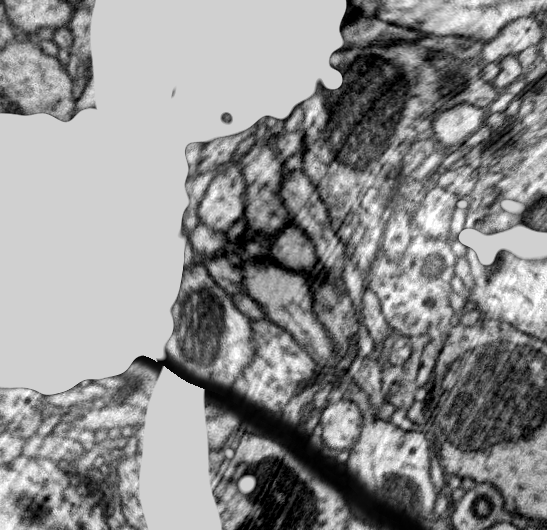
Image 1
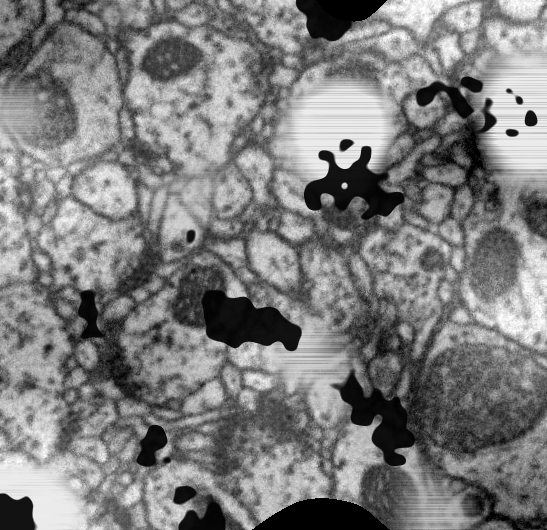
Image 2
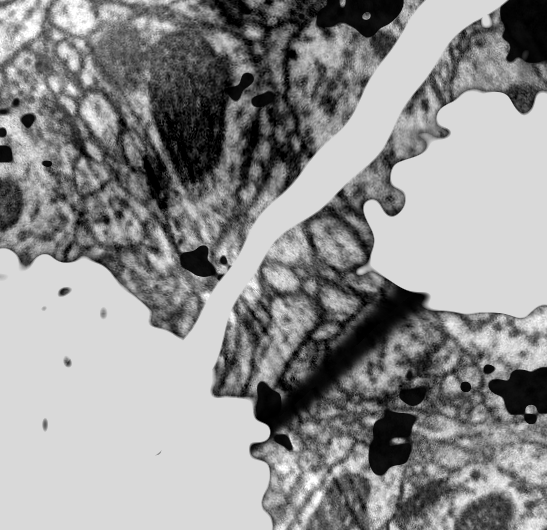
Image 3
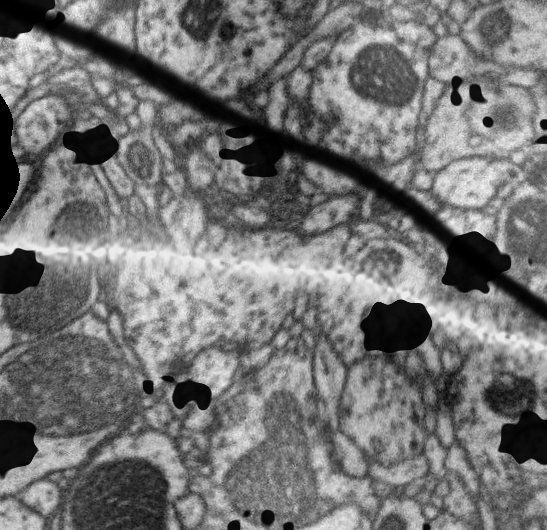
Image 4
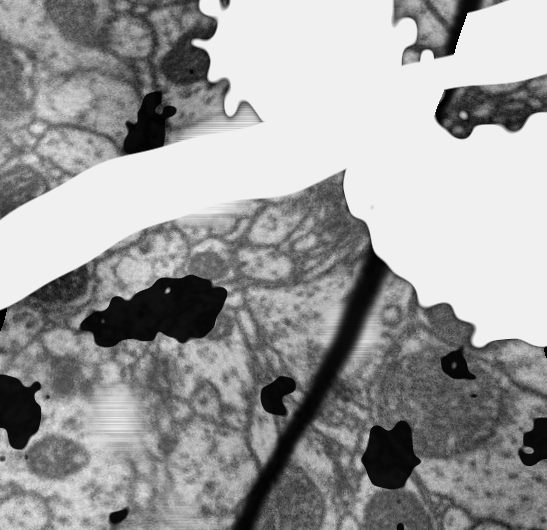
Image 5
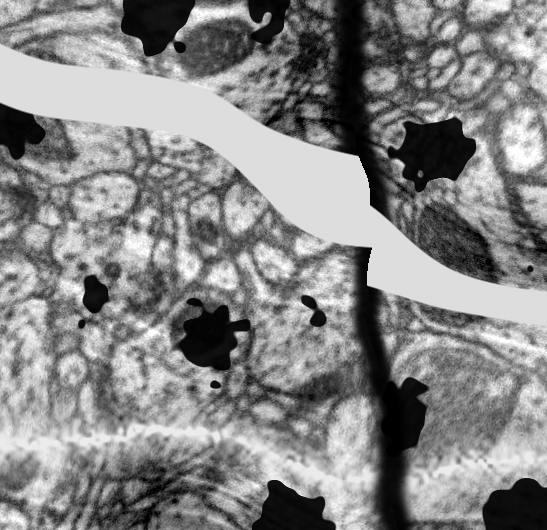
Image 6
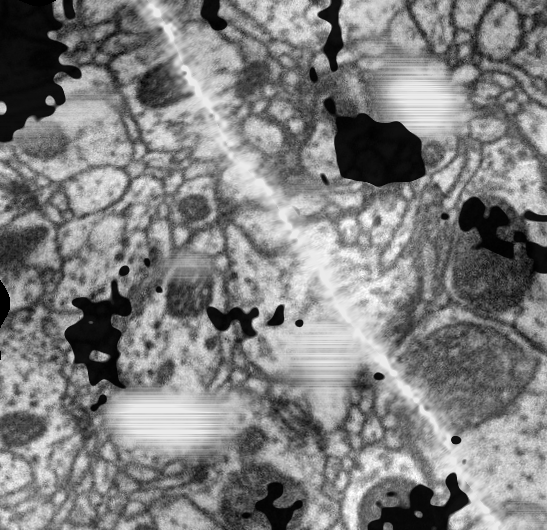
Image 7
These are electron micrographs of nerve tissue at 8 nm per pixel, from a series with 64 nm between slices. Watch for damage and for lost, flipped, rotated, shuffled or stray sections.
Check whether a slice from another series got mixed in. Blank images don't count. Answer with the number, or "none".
none

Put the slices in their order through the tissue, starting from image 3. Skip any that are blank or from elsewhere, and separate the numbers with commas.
3, 1, 2, 6, 7, 4, 5

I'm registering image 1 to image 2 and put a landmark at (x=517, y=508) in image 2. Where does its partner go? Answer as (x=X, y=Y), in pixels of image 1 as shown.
(x=523, y=509)

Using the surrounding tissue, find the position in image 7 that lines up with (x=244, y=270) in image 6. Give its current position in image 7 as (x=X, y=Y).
(x=234, y=239)

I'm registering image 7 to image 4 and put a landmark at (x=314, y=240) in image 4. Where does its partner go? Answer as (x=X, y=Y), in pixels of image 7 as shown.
(x=261, y=250)

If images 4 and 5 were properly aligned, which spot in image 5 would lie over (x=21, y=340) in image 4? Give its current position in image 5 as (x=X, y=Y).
(x=487, y=354)

